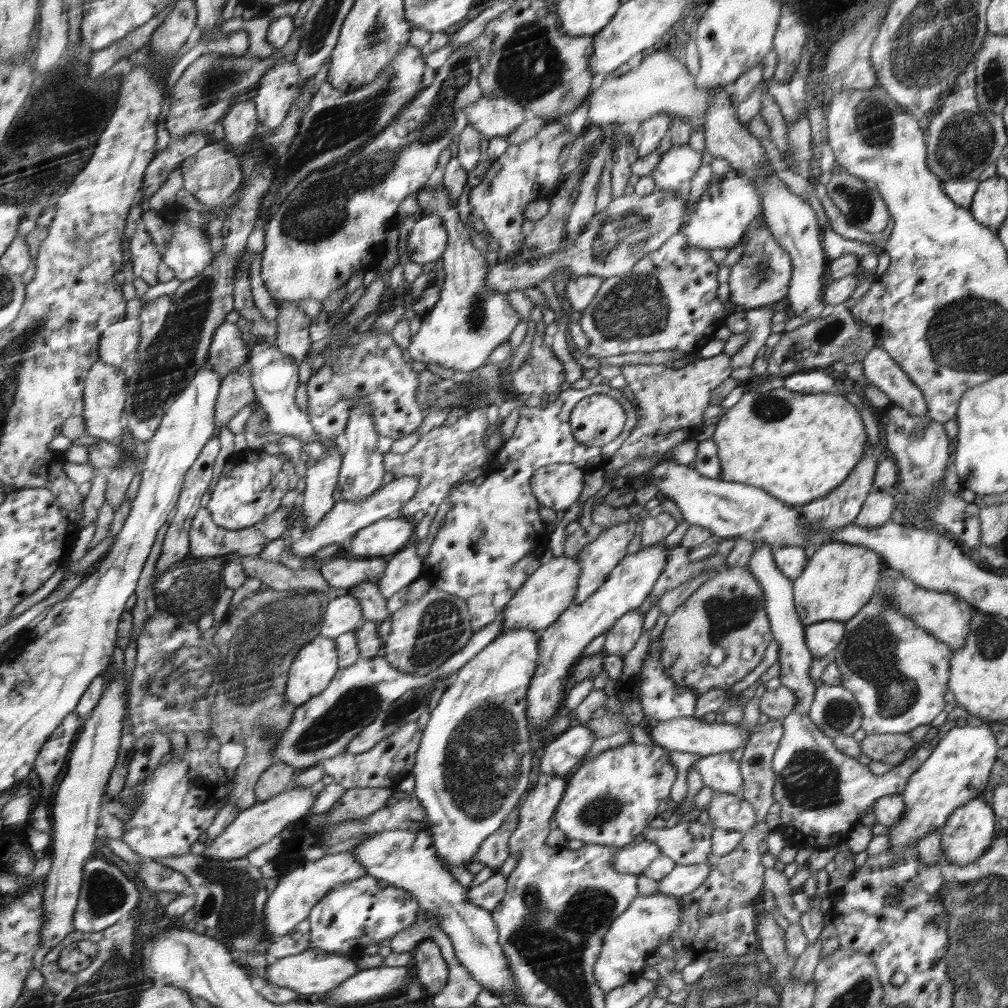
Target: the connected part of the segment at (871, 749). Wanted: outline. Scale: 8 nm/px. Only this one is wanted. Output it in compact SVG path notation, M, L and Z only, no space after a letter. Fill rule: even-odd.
M875 734L866 735L859 744L862 754L894 768L906 760L906 752L913 747L914 740L908 734Z

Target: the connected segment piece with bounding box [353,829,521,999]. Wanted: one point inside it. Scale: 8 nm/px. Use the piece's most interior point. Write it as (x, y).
(409, 860)

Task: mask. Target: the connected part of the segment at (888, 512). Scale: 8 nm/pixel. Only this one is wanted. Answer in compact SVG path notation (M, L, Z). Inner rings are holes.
M877 490L868 496L854 524L864 529L879 528L896 517L894 497L890 492Z

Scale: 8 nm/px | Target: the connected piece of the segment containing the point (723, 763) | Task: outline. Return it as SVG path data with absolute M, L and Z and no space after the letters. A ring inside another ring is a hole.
M718 752L700 757L691 764L703 778L703 783L714 791L739 794L743 778L738 761L732 759L729 752Z

